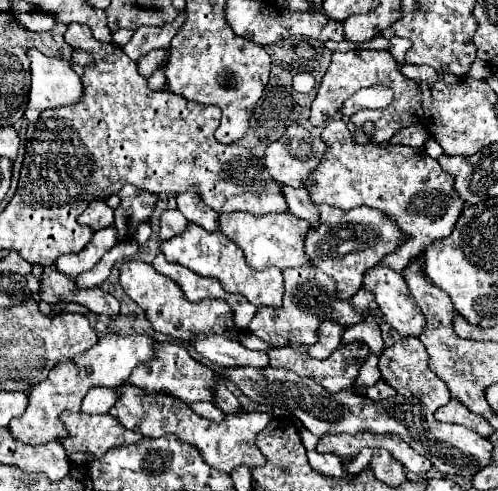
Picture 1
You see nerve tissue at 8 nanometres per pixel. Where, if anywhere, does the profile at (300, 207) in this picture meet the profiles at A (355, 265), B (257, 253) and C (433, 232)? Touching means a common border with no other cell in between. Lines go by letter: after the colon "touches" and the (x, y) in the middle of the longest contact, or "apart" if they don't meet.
A: touches (318, 217)
B: touches (300, 217)
C: touches (308, 196)

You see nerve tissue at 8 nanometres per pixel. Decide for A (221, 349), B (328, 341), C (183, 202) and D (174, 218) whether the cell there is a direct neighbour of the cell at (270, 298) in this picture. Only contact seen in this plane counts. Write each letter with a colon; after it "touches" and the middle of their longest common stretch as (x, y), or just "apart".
A: apart
B: apart
C: touches (201, 227)
D: touches (177, 233)

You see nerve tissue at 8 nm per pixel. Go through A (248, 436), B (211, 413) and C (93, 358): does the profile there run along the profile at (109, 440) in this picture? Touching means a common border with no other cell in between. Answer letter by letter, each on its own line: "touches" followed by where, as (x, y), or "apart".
A: touches (124, 426)
B: apart
C: touches (63, 421)

